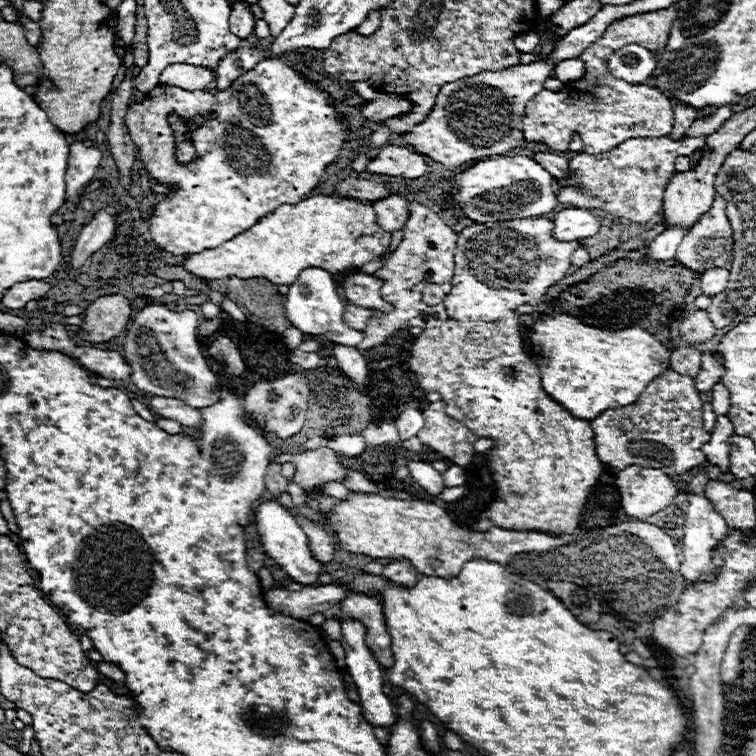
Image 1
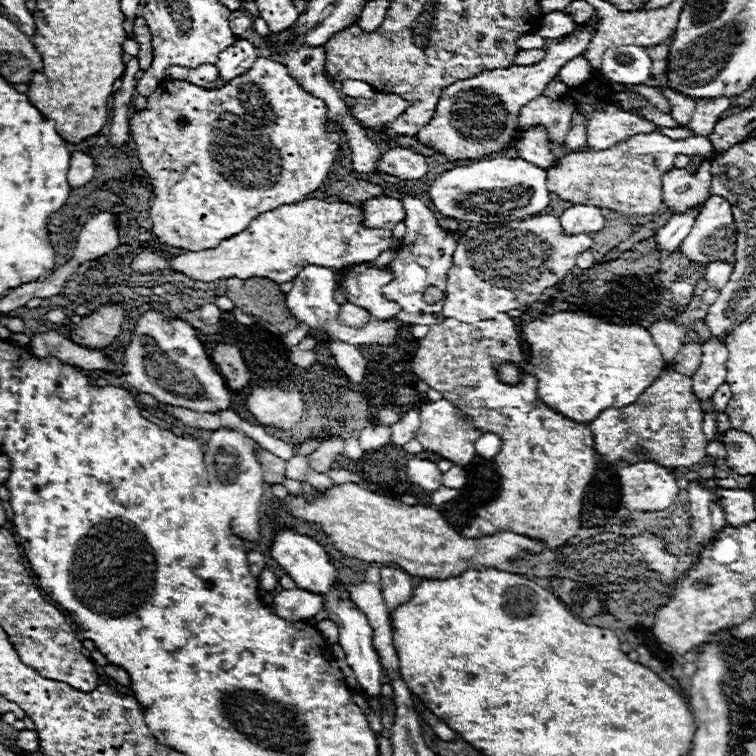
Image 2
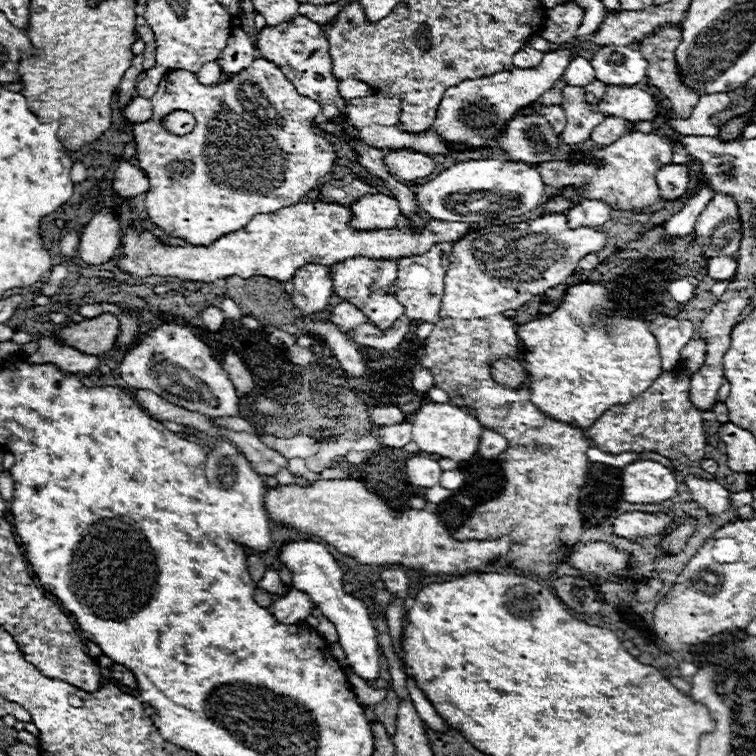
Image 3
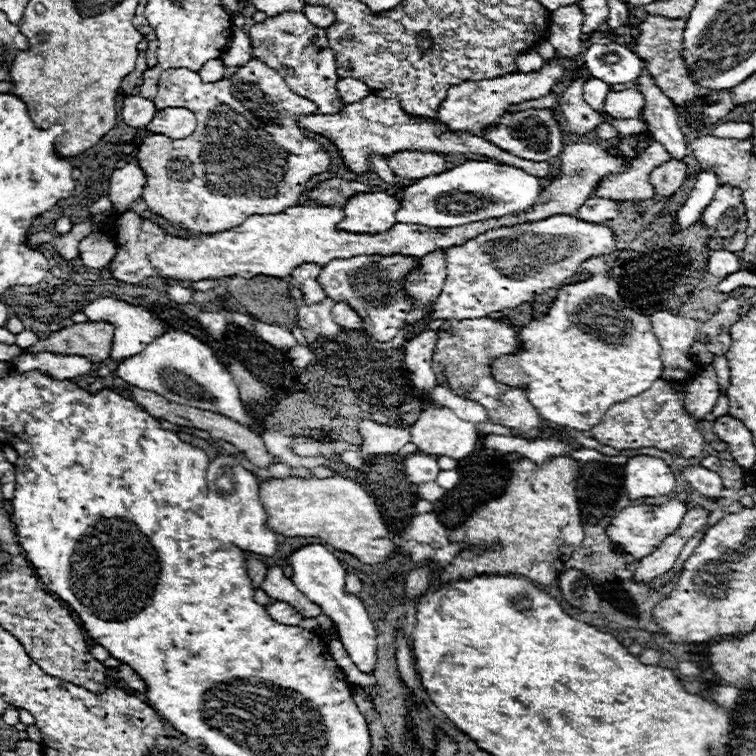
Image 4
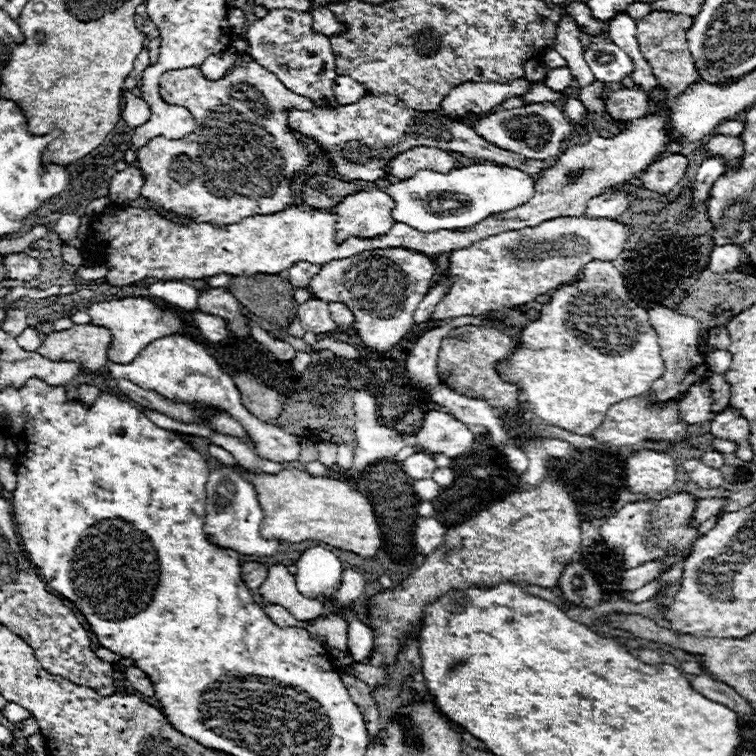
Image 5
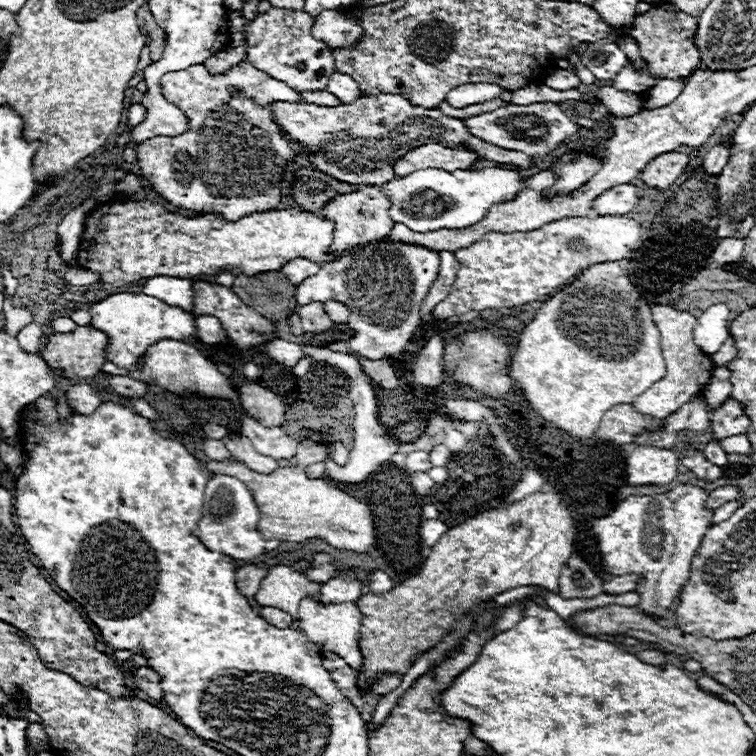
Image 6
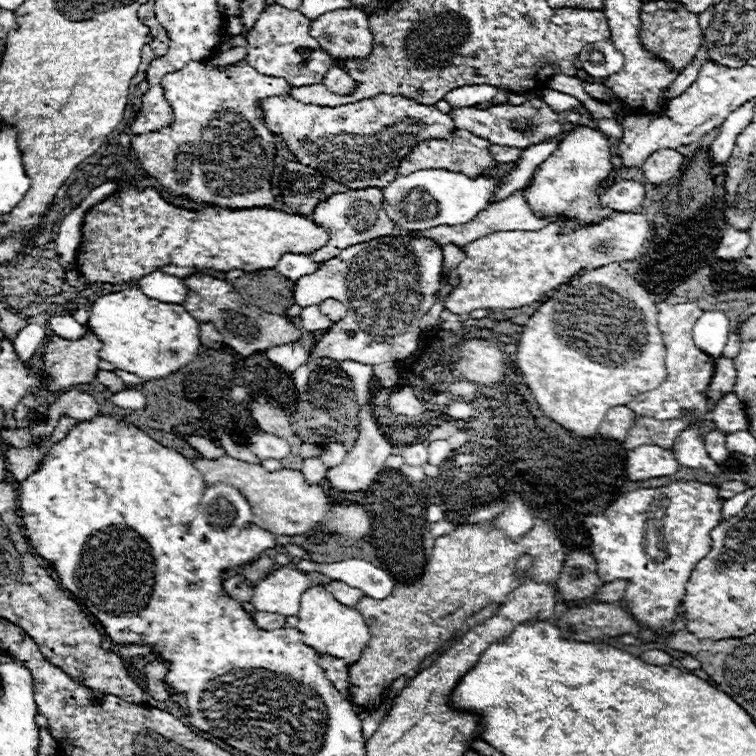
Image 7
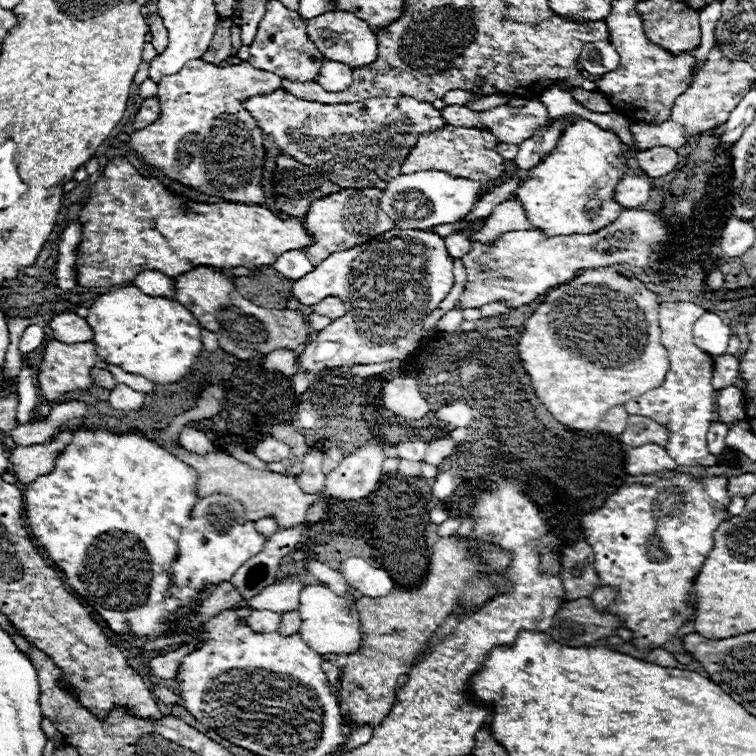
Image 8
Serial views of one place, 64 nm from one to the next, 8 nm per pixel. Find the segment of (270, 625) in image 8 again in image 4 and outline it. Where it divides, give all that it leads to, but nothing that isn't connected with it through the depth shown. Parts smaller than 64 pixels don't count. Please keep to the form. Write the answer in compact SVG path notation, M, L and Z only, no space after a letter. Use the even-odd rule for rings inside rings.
M274 602L274 604L270 604L270 606L266 606L266 610L268 610L268 614L276 620L276 622L280 622L280 624L298 624L300 622L300 614L298 612L294 612L288 604L284 604L284 602Z

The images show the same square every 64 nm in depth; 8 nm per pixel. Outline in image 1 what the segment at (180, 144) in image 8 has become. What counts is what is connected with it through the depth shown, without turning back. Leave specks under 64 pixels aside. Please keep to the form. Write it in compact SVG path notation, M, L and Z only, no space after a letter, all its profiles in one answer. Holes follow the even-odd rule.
M278 58L260 60L250 72L238 76L226 92L222 90L212 94L204 90L182 90L178 86L160 84L146 96L142 104L128 106L126 124L128 120L130 138L134 140L138 158L144 162L150 178L154 178L158 184L178 186L178 190L172 190L156 204L154 216L150 218L152 240L160 248L176 256L196 254L220 246L222 242L248 230L254 222L274 212L278 206L304 200L306 194L316 188L324 170L334 162L334 158L338 158L338 152L350 132L346 120L336 112L336 106L328 104L328 94L320 88L314 88L312 84L306 84L296 70L292 70ZM170 112L178 114L184 120L196 114L214 112L212 120L186 132L188 140L196 146L196 158L190 164L178 164L176 160L176 140L168 124Z

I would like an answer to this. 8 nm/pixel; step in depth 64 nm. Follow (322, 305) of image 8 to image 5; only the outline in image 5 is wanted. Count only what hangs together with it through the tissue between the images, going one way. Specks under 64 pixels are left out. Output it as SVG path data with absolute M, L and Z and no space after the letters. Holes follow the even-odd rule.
M330 302L328 304L328 310L330 310L330 318L336 322L336 324L352 324L354 322L354 316L352 316L352 310L340 302Z

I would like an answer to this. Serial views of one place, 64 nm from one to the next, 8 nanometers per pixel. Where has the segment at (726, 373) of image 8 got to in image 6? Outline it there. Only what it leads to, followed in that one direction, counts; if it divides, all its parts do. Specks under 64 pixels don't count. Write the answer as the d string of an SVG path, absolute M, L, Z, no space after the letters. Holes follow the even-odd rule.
M718 366L718 368L714 368L714 374L712 374L710 382L706 384L704 396L706 396L706 402L712 410L718 408L730 396L730 392L732 392L730 374L732 372L730 372L728 366Z

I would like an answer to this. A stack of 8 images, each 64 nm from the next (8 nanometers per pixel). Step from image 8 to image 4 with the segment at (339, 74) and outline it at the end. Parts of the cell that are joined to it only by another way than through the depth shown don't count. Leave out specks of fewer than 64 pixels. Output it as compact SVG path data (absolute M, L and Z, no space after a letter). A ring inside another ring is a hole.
M340 78L336 82L336 88L340 92L340 100L344 104L350 104L350 102L358 102L362 98L366 98L366 94L370 94L368 86L356 78Z

